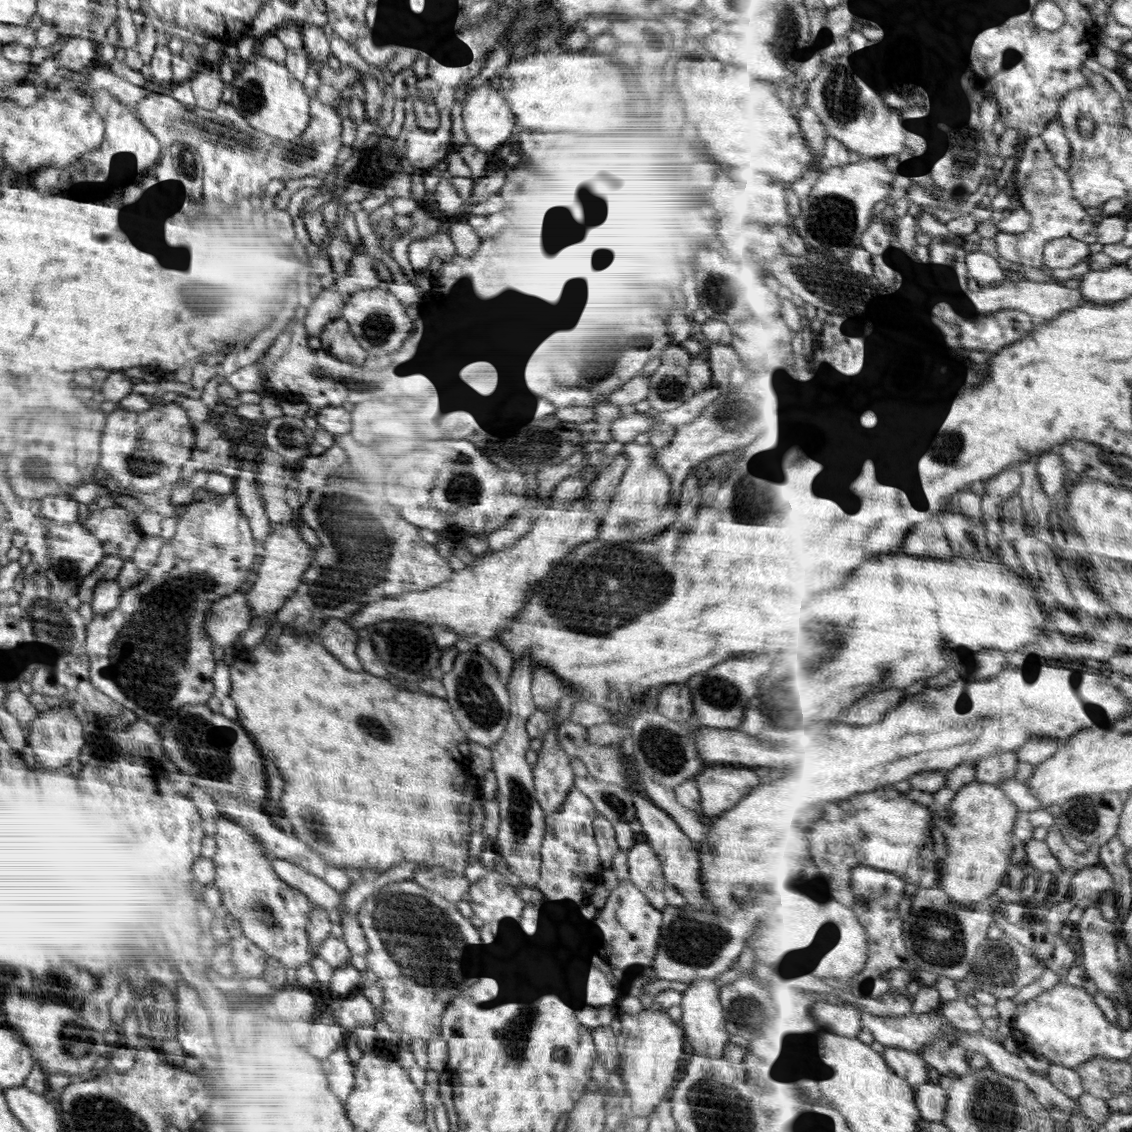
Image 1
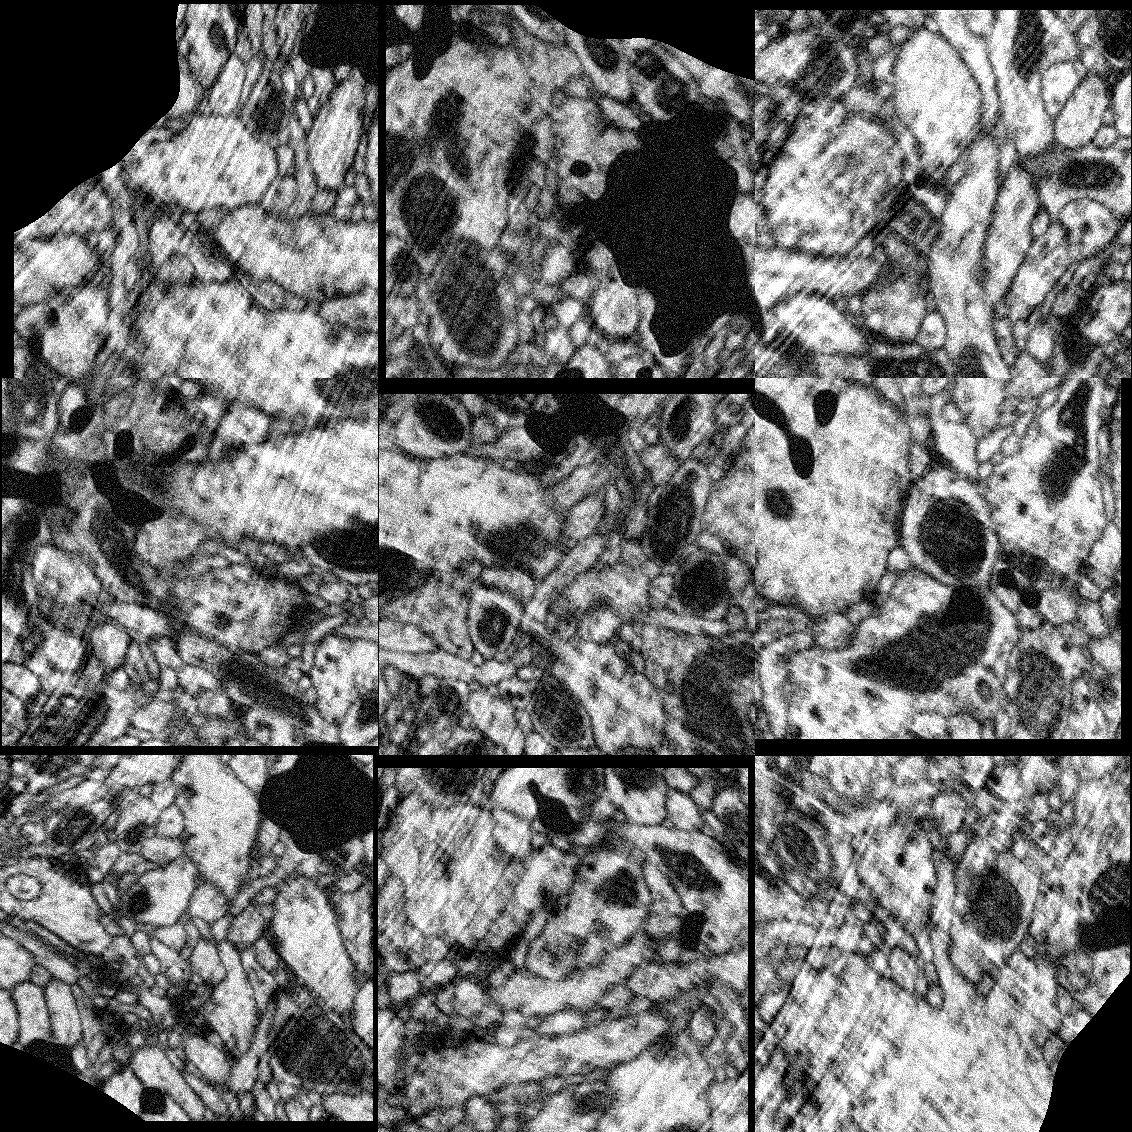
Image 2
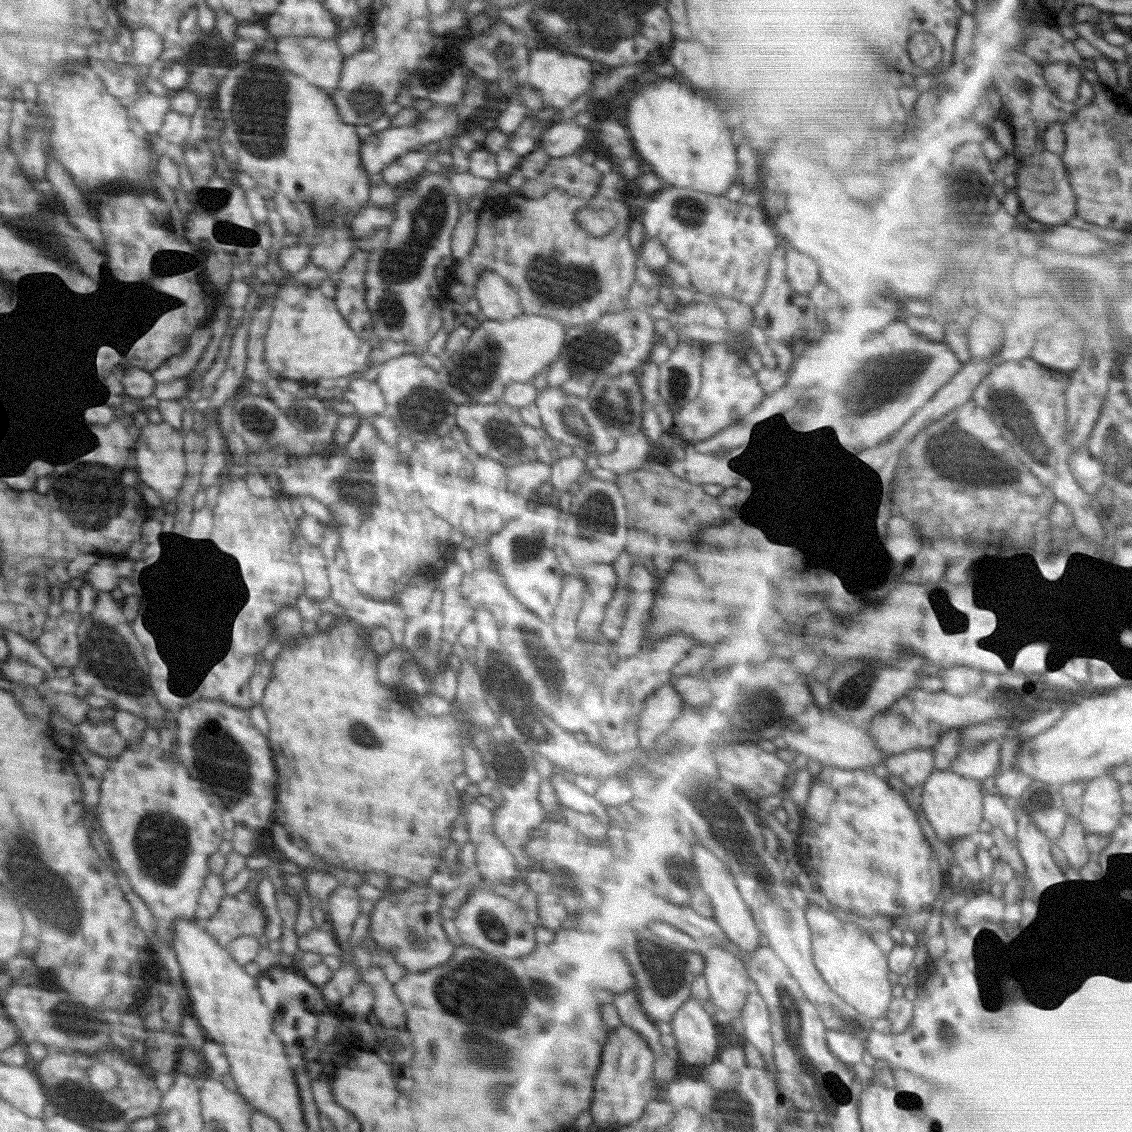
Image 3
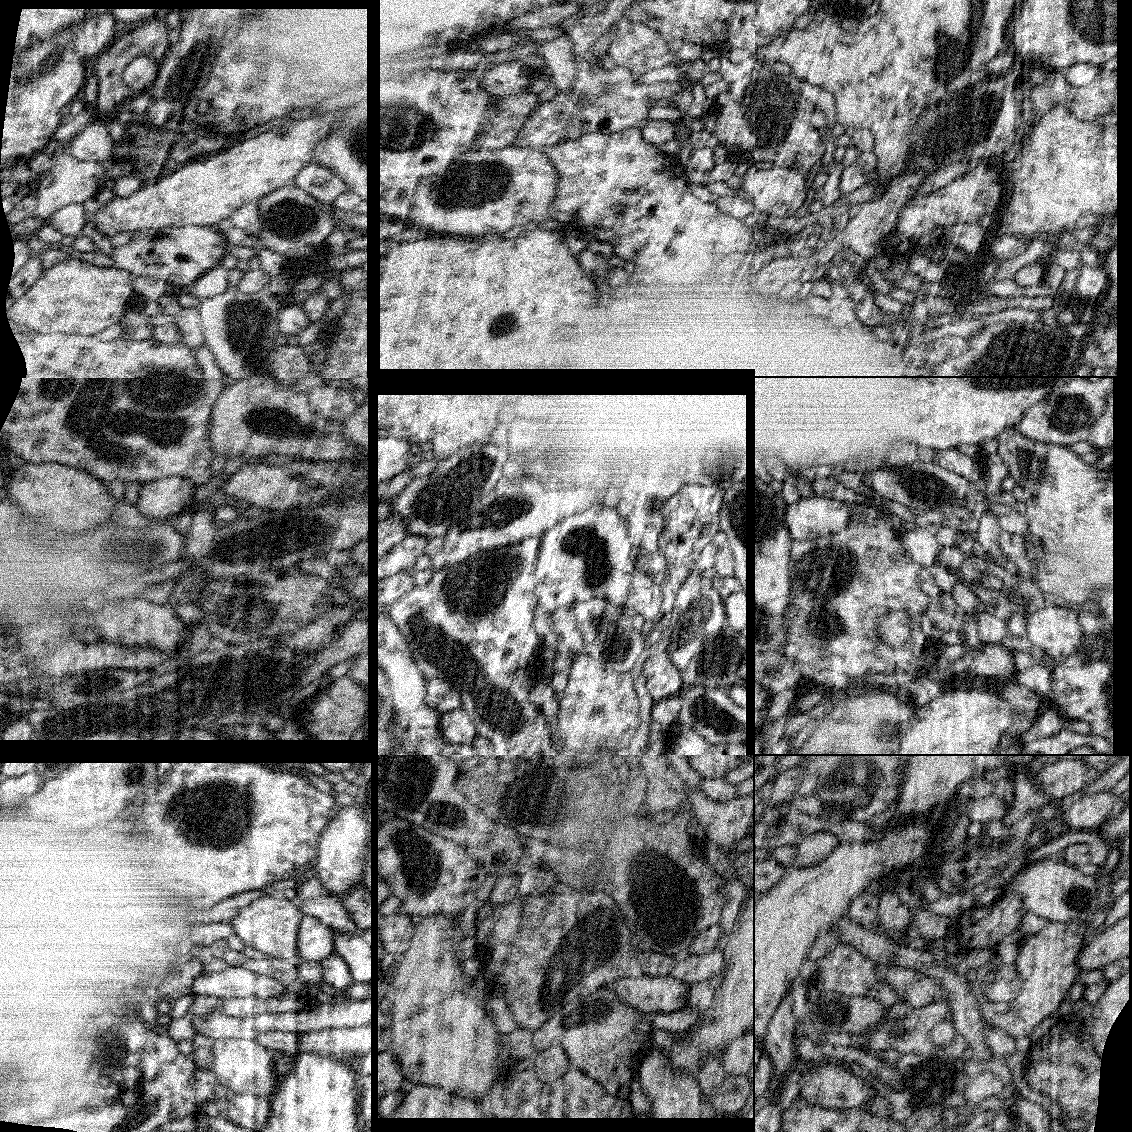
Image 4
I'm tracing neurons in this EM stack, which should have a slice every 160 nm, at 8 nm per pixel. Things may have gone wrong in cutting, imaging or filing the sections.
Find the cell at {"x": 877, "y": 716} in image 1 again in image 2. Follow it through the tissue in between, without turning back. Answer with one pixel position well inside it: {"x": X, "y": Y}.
{"x": 369, "y": 309}

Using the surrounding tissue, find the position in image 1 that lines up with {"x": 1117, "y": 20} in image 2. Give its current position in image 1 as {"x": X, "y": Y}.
{"x": 713, "y": 1094}

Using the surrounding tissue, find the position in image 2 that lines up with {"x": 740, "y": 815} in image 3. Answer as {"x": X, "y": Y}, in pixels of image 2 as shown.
{"x": 939, "y": 275}

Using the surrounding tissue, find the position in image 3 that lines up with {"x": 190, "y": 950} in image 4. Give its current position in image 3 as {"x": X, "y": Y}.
{"x": 997, "y": 860}

